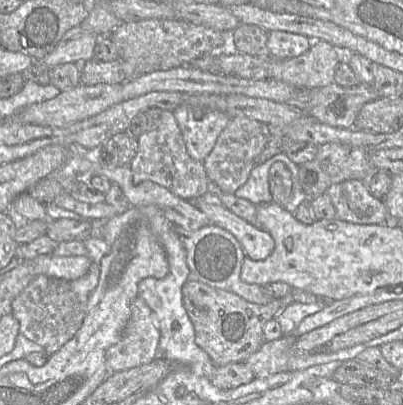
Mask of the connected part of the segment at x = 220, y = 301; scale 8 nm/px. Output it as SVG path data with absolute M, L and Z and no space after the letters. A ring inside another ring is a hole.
M194 277L184 283L182 297L183 305L194 326L195 342L216 366L245 362L265 341L263 327L266 322L276 318L294 302L292 292L281 298L273 298L266 305L259 305L233 292L209 286Z

